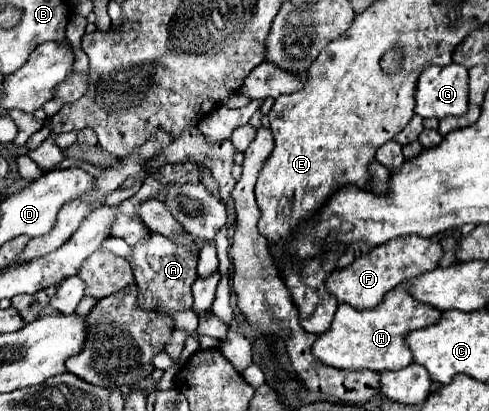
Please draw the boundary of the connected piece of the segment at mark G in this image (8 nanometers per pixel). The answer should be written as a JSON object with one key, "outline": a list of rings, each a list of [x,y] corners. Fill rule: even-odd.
{"outline":[[[462,65],[426,67],[418,79],[416,115],[444,119],[468,111],[468,69]]]}

